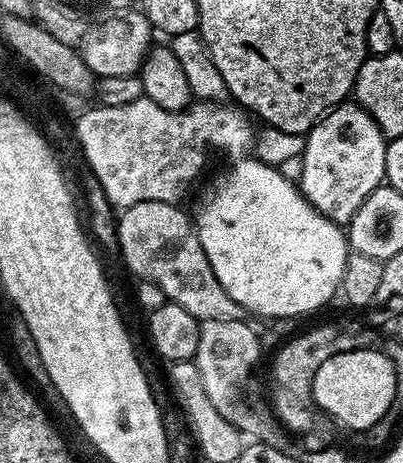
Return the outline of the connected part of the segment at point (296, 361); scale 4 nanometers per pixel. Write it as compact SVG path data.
M321 324L318 328L309 328L291 337L274 354L273 369L269 372L269 396L273 399L271 412L282 429L294 437L319 435L327 421L326 413L322 412L313 397L313 383L319 366L327 362L327 358L335 358L335 354L368 348L373 343L369 332L352 332L349 328L336 328L333 324Z

